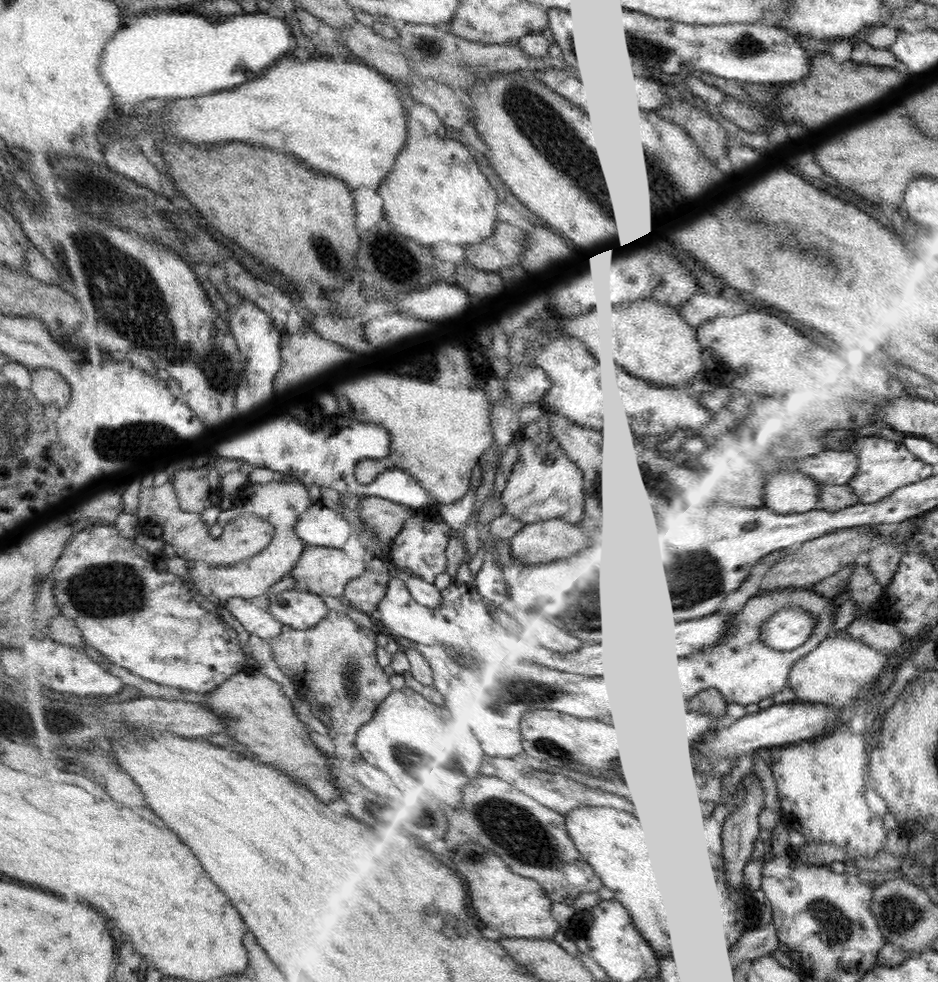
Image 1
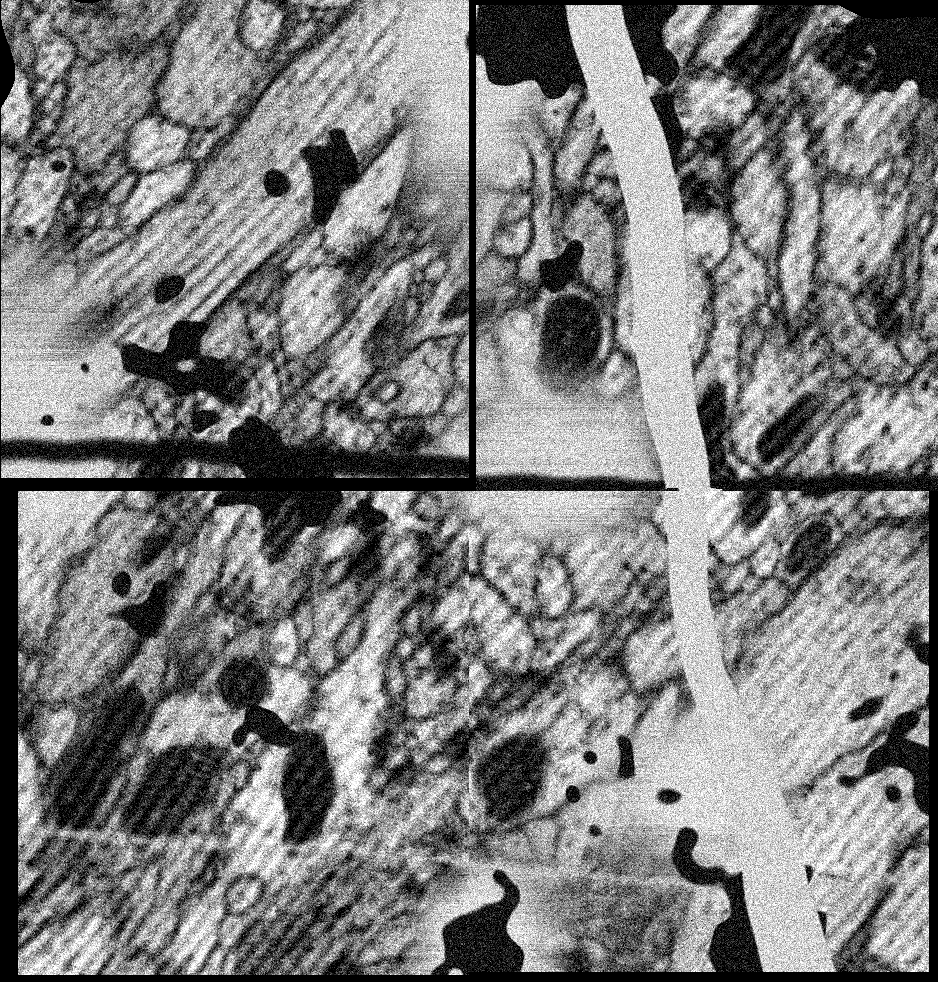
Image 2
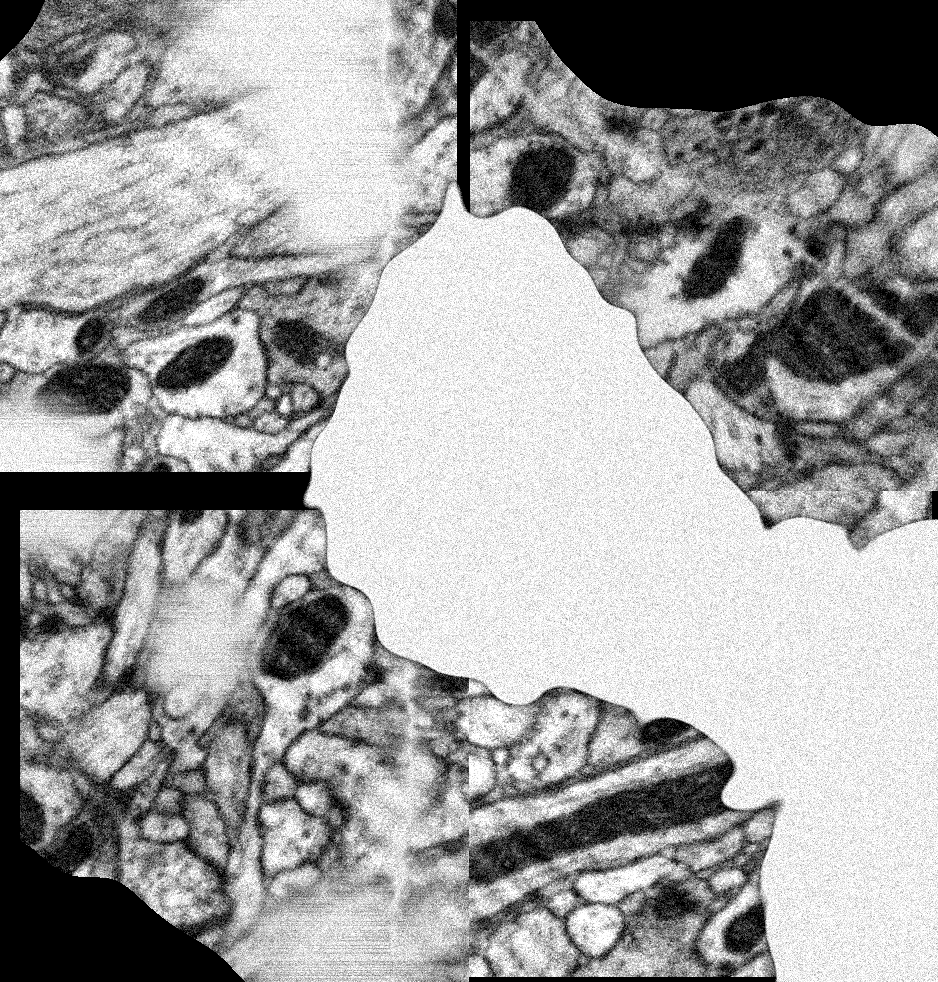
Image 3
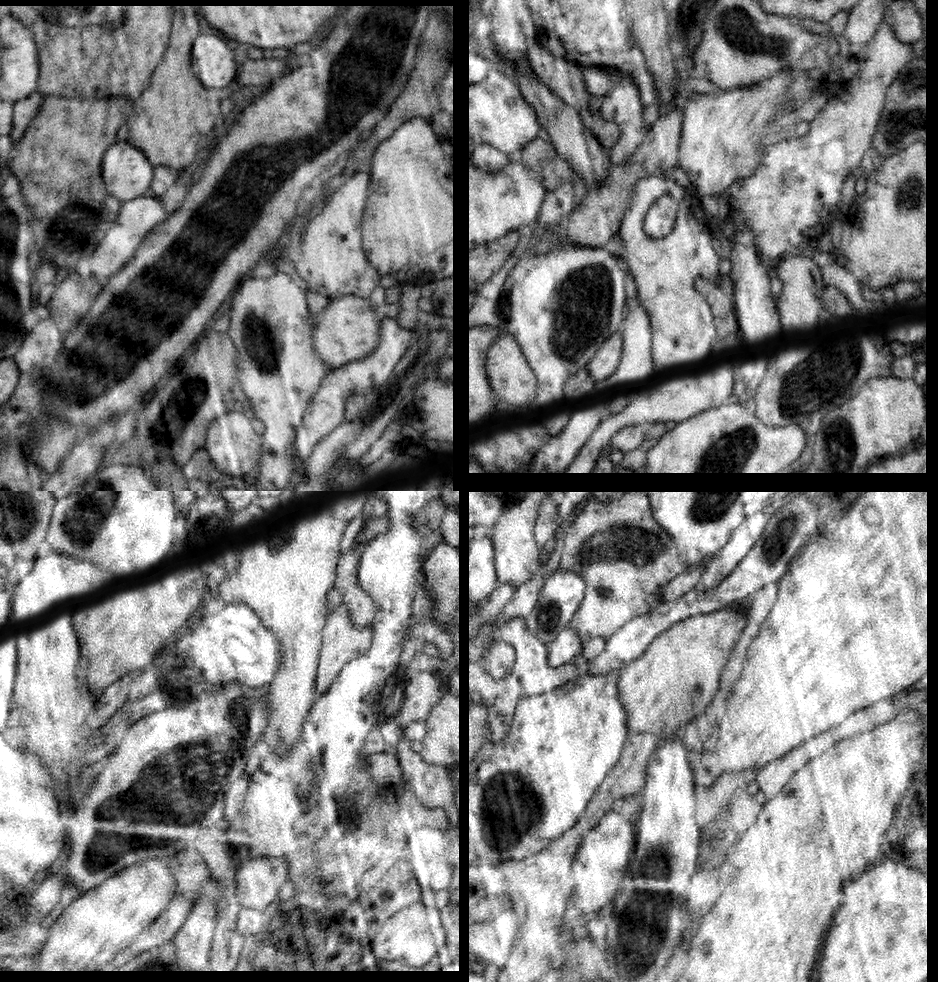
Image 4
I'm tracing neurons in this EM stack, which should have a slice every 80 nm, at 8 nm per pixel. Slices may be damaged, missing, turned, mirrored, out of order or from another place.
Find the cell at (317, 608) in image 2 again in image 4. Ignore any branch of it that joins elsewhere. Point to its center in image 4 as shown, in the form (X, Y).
(341, 640)

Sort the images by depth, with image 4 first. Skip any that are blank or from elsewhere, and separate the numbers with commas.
4, 3, 1, 2

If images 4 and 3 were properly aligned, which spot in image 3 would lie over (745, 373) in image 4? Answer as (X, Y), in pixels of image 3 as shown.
(143, 430)

